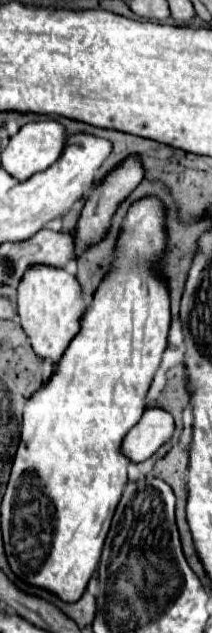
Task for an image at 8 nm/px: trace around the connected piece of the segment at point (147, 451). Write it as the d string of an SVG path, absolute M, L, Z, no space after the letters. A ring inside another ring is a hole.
M146 409L138 425L130 429L122 443L122 455L132 461L140 463L156 453L174 433L172 415L162 409Z

